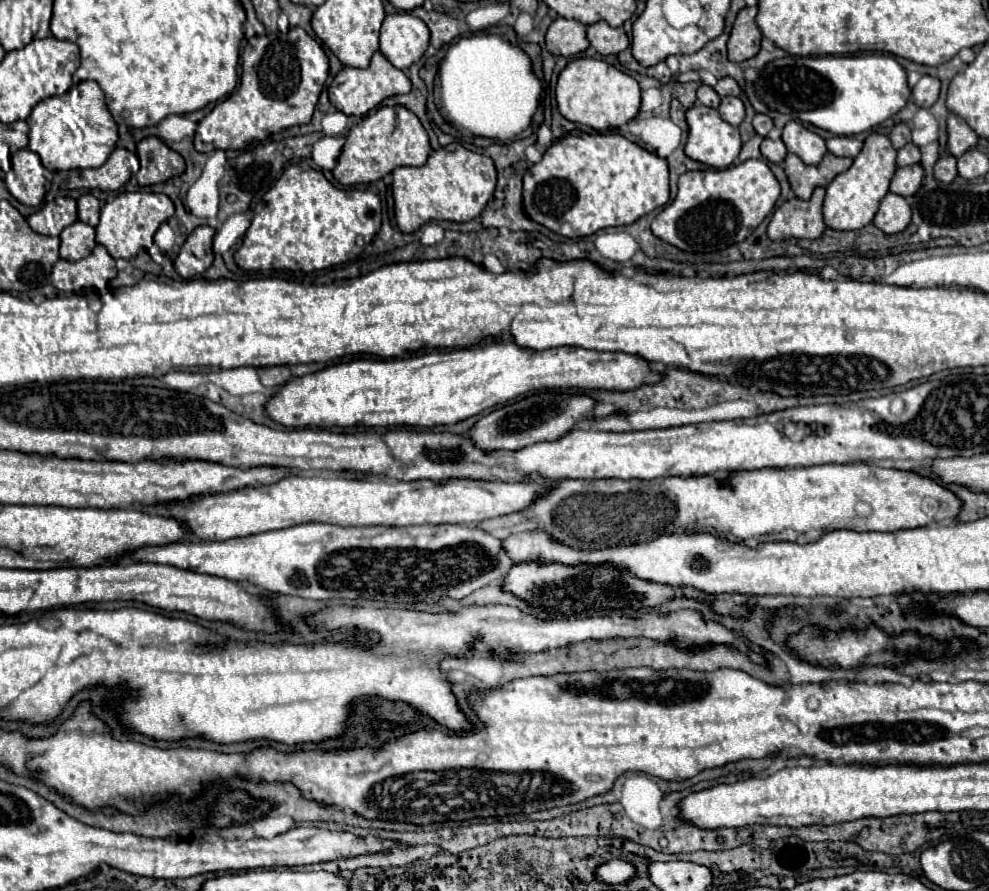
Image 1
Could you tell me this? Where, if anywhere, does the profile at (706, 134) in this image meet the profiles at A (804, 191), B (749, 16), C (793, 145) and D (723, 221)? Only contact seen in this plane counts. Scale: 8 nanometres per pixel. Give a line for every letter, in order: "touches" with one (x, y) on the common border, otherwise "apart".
A: apart
B: apart
C: apart
D: touches (717, 168)

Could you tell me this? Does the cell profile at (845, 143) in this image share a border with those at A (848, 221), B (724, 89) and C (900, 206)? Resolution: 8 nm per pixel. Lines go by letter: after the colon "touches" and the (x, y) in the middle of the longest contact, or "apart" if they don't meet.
A: touches (859, 151)
B: apart
C: apart

